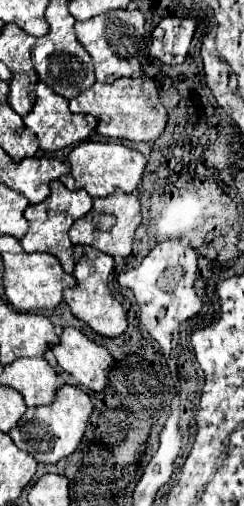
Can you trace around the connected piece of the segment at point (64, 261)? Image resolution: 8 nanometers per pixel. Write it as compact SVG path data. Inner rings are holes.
M55 180L51 184L49 198L45 198L41 204L31 204L25 210L25 218L29 222L29 232L21 238L25 252L49 252L59 258L59 262L67 274L73 274L75 258L73 258L73 244L71 244L67 232L75 220L79 220L81 216L85 216L85 212L91 210L91 204L93 204L93 198L85 190L71 192L59 180Z

